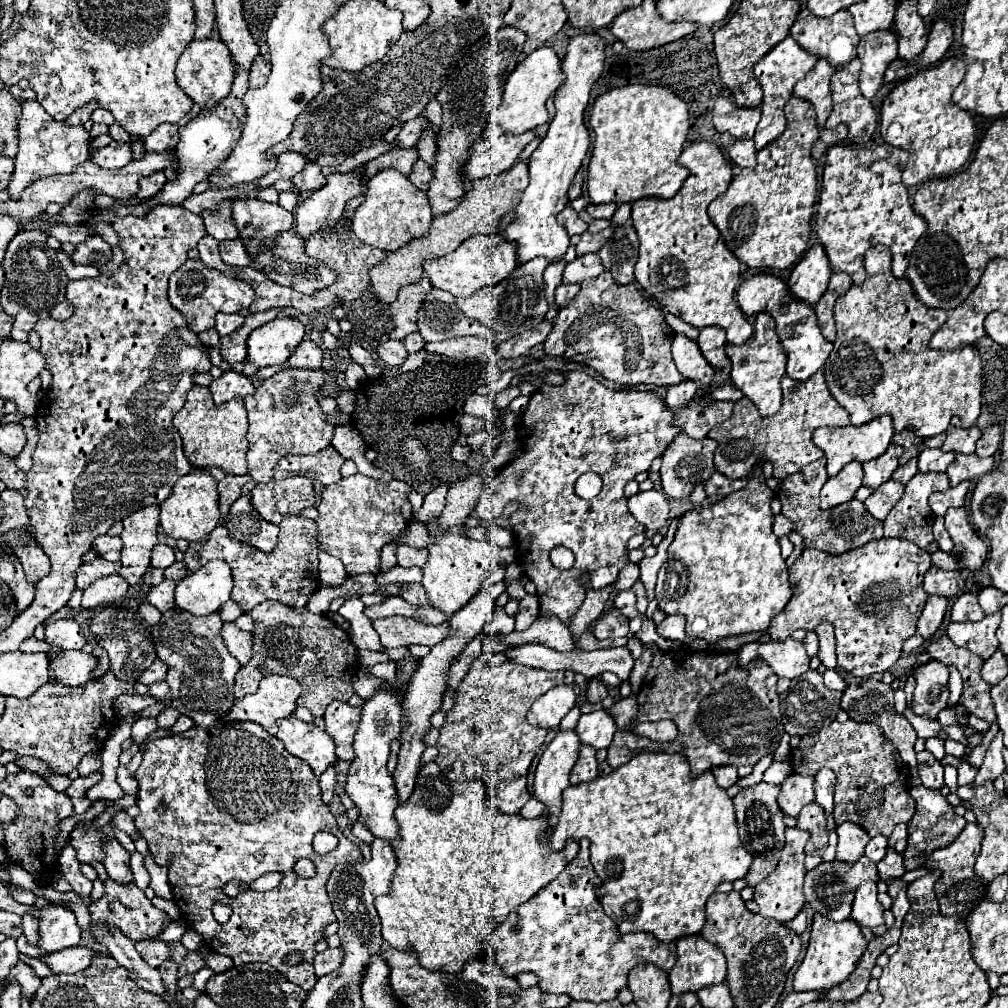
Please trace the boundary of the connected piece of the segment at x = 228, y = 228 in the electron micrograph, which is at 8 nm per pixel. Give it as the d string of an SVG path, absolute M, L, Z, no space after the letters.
M224 201L218 203L216 211L208 211L208 213L200 213L206 233L212 235L218 241L228 241L228 239L238 239L238 231L232 225L232 201Z

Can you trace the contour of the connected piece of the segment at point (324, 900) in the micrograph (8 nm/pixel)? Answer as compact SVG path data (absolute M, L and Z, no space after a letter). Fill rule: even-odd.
M236 721L236 723L218 723L210 729L192 727L182 735L168 735L160 739L152 739L146 745L144 759L136 771L136 779L140 783L138 791L138 807L140 815L134 819L136 831L142 839L146 839L150 853L154 855L156 865L166 867L168 859L176 855L176 859L166 867L168 883L174 891L174 903L180 909L186 927L196 931L202 937L202 943L214 951L234 959L234 965L246 963L268 963L276 971L280 971L290 983L296 983L306 993L314 987L316 975L312 967L312 959L316 957L316 943L324 937L324 929L328 923L334 923L334 911L330 897L326 893L326 881L330 871L338 863L356 863L360 861L360 849L352 841L348 841L338 825L336 817L322 803L318 777L312 769L292 757L284 745L268 735L258 723ZM166 805L166 811L158 811L158 807ZM318 831L334 833L340 841L338 847L326 855L318 855L312 849L312 837ZM298 859L310 859L316 867L316 875L312 879L300 879L292 867ZM264 873L282 873L282 881L274 891L258 893L244 891L238 897L226 897L222 893L222 885L226 881L242 881L252 883ZM220 901L232 907L232 917L220 925L212 915L212 905ZM292 951L300 951L304 961L300 965L284 963L284 957Z

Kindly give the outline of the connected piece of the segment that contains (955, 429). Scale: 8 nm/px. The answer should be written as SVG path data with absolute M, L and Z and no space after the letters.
M954 419L954 423L946 431L946 441L944 441L942 449L970 455L970 453L974 453L976 441L980 439L980 435L982 435L982 431L976 425L964 429L964 427L960 427L960 421Z

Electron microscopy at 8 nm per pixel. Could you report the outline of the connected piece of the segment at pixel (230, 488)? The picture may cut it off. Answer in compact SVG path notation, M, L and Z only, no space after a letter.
M228 475L228 477L224 477L222 481L218 481L218 491L220 491L220 513L222 513L222 521L220 521L220 523L224 523L230 505L242 495L242 487L244 487L248 481L250 481L250 475L240 475L240 477Z

